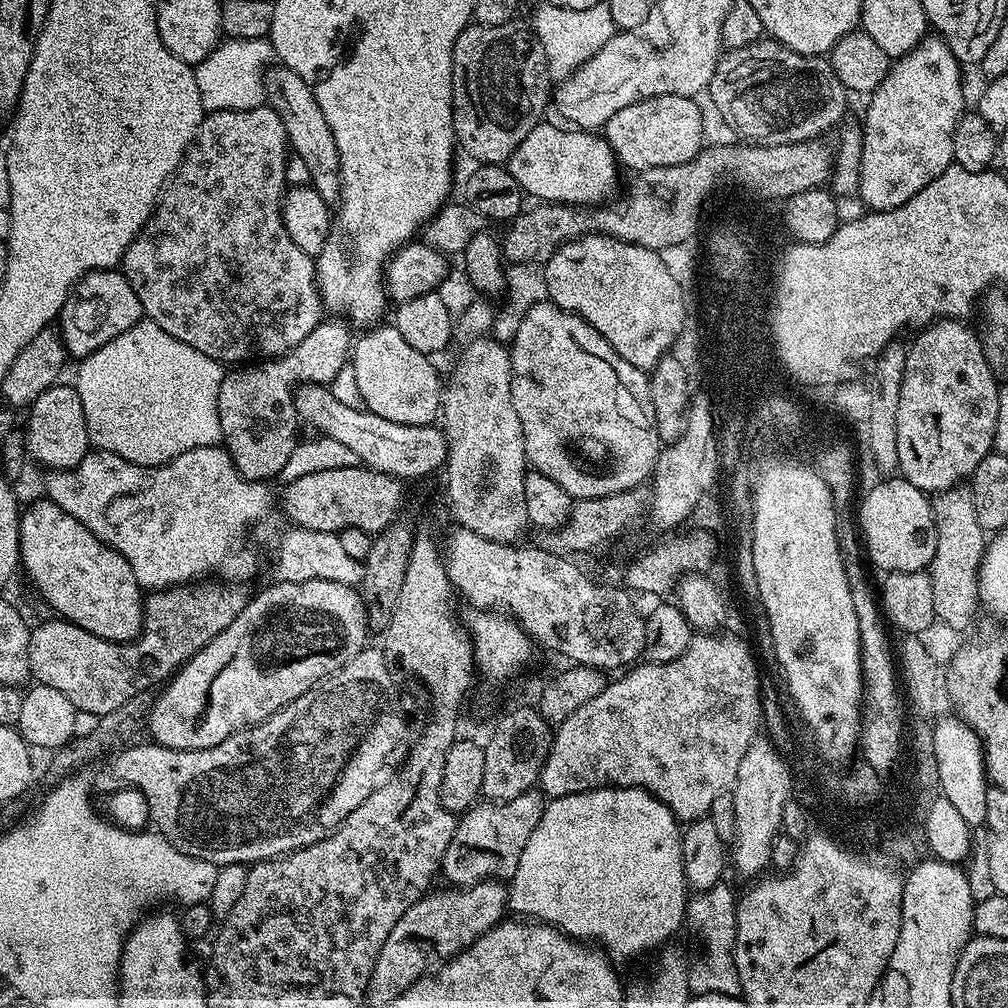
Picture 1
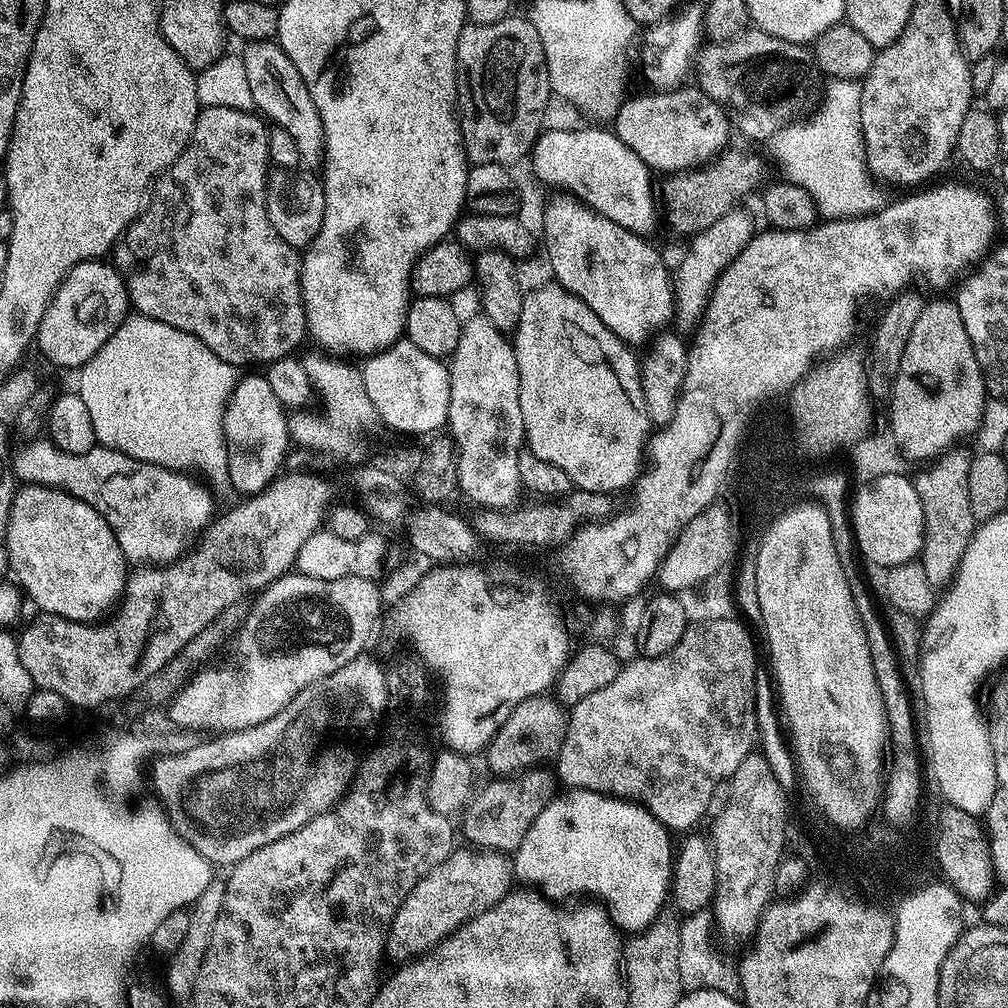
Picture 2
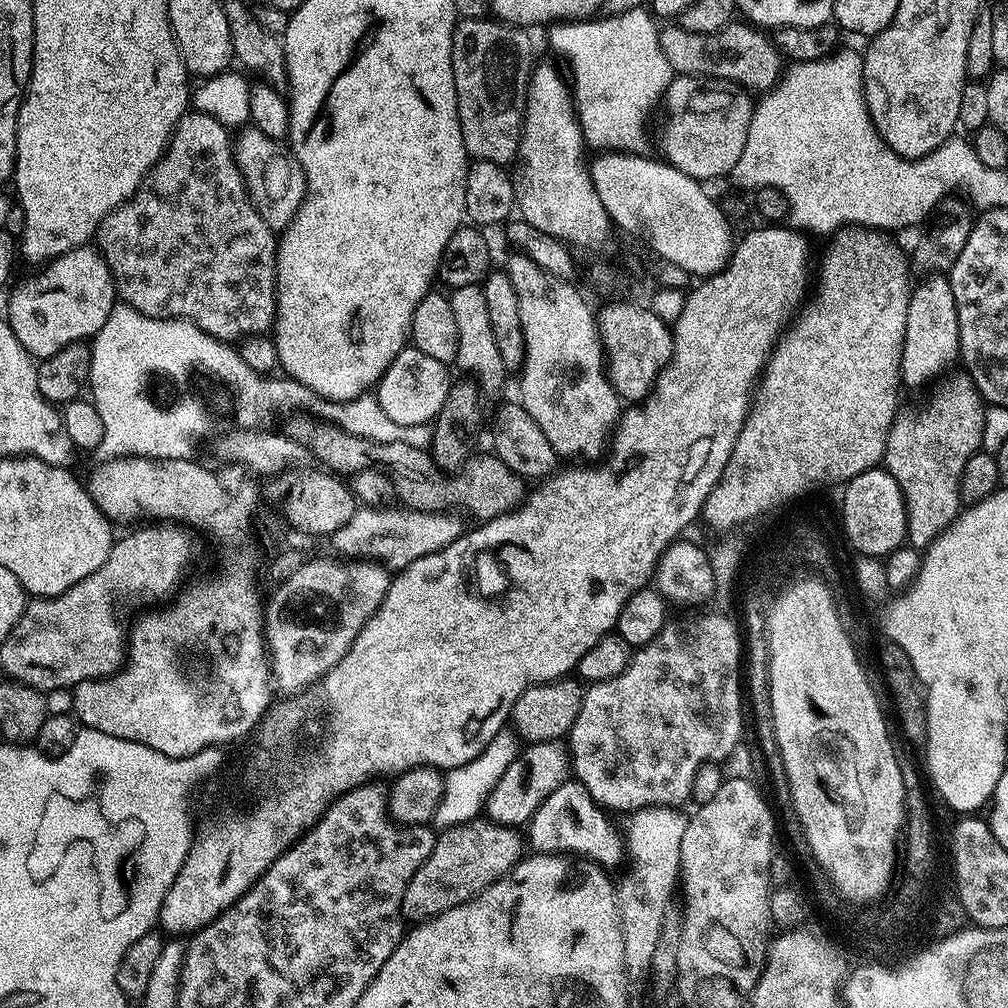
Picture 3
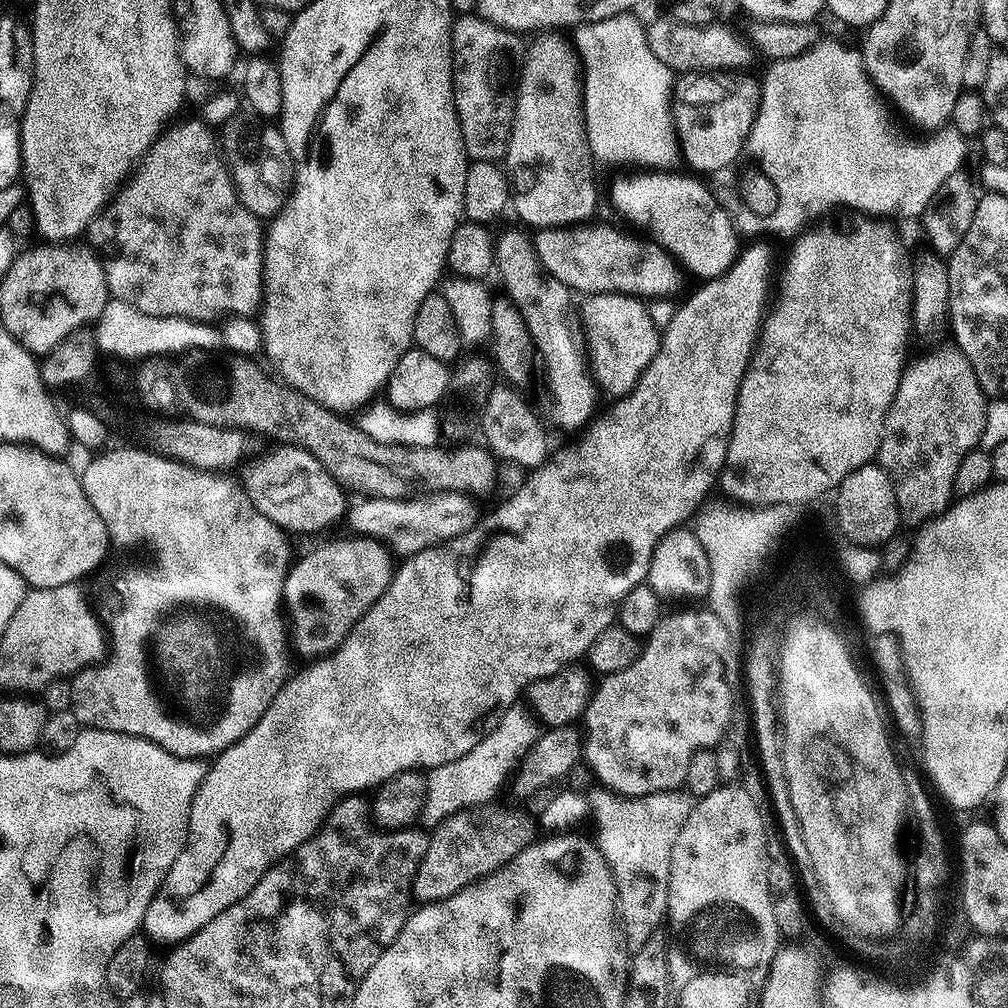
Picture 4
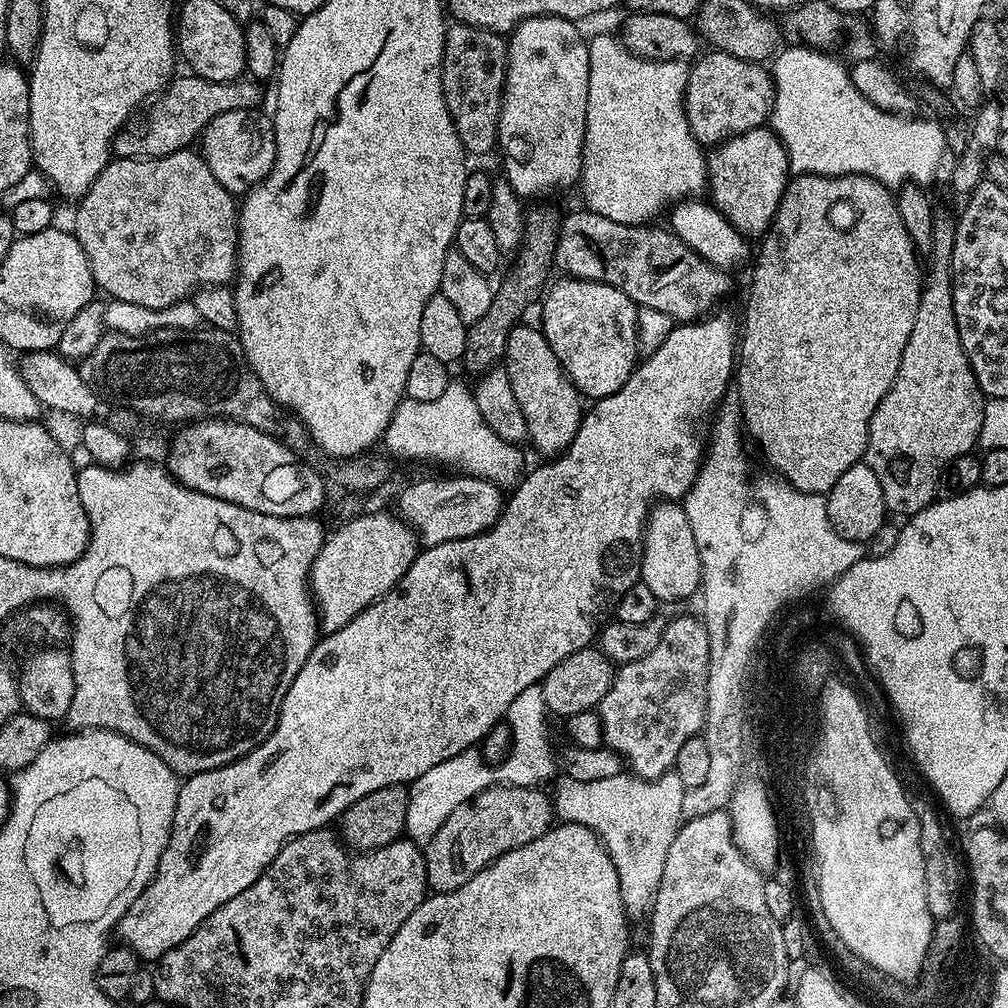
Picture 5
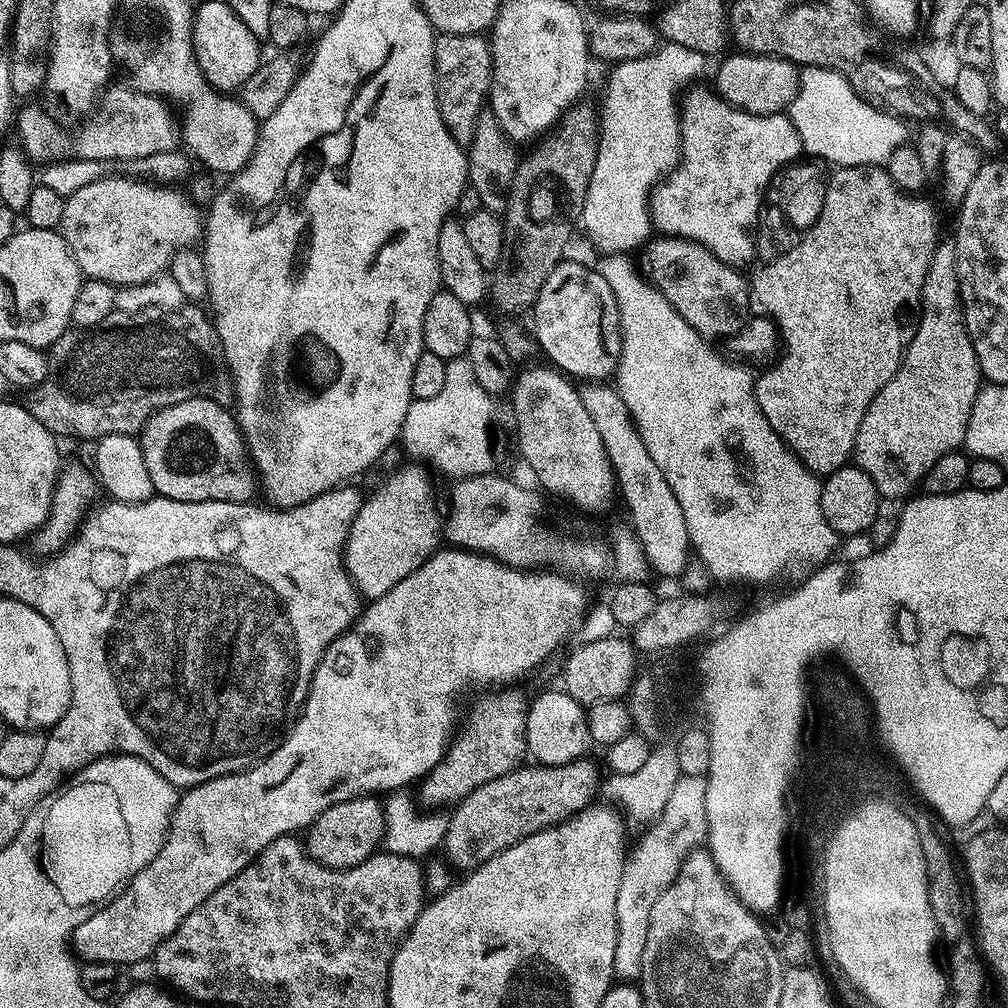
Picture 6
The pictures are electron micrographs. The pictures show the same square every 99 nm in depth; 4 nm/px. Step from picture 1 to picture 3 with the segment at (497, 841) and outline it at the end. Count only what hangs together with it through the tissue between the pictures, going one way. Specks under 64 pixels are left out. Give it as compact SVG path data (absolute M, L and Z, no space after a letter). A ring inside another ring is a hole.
M547 740L541 744L528 744L516 760L506 766L506 774L498 778L494 790L486 801L486 816L491 823L524 826L529 823L541 802L550 798L558 786L570 779L570 753L560 740Z

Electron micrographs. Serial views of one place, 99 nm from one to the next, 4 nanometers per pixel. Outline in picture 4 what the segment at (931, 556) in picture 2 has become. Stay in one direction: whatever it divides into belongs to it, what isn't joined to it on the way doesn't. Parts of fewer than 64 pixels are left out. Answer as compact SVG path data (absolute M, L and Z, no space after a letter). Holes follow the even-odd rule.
M947 342L941 348L932 348L925 356L920 356L916 361L909 363L905 367L903 374L900 375L898 382L898 390L894 394L894 402L890 406L890 410L884 419L884 433L880 439L880 450L878 453L878 463L884 469L885 474L892 480L892 489L896 495L896 504L900 508L900 518L905 525L916 524L923 525L929 520L933 520L935 516L943 516L944 511L950 507L954 500L952 491L952 483L954 482L954 474L958 470L962 458L966 458L968 452L977 451L982 434L986 430L986 414L988 413L988 405L990 400L984 395L984 392L978 384L978 378L975 377L974 368L966 358L966 354L962 352L955 343Z

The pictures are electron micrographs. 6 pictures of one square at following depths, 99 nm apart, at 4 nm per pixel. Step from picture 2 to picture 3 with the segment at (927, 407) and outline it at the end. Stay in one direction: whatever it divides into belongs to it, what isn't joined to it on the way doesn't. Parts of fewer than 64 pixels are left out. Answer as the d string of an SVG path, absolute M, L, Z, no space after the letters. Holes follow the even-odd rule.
M932 274L921 288L916 287L911 291L906 310L906 334L902 346L902 358L900 359L900 378L905 389L920 388L923 384L931 382L935 376L943 377L952 363L957 363L960 356L960 344L958 334L958 310L954 306L954 290L950 290L950 282L947 275Z

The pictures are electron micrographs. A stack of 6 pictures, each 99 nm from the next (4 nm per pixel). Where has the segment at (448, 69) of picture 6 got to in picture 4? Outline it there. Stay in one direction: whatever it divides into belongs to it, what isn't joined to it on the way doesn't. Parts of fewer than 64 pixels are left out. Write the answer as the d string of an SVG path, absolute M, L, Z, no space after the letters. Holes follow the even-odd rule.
M460 14L452 21L452 93L469 161L500 162L506 154L516 109L516 85L526 51L525 41L520 40L523 39L517 33L494 26L475 14Z

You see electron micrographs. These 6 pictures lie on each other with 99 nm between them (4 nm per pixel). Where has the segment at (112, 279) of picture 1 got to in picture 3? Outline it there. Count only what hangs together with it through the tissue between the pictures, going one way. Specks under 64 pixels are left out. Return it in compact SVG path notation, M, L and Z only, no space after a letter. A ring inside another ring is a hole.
M85 246L70 250L66 254L57 256L55 260L47 261L46 267L42 271L44 270L45 272L40 273L36 280L30 281L29 284L11 300L8 306L8 313L6 313L7 322L18 338L18 342L33 358L45 358L56 355L59 351L63 350L64 347L68 347L71 344L91 341L98 334L98 330L102 330L102 326L106 326L106 318L110 318L110 310L118 303L116 283L112 281L112 271L108 269L107 262L105 262L104 257L100 255L95 247Z

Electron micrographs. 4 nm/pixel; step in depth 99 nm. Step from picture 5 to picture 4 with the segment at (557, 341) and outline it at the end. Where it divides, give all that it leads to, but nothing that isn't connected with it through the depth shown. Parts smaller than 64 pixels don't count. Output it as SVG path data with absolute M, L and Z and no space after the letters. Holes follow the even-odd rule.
M598 292L583 297L580 304L580 328L584 331L582 344L586 349L586 361L595 387L602 393L609 392L612 398L627 394L640 380L640 376L650 366L650 362L660 349L661 329L657 328L648 313L648 304L634 296L624 296L621 292Z

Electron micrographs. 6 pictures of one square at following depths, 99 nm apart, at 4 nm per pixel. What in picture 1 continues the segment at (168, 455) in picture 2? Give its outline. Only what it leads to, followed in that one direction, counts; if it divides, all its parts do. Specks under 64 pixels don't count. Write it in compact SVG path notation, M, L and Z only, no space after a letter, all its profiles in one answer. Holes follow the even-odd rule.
M141 318L130 330L118 334L101 348L79 361L80 373L74 379L74 387L82 400L86 416L88 439L93 449L113 452L132 464L168 464L174 458L195 448L211 448L221 443L218 422L218 390L226 375L219 360L170 338L162 326Z

